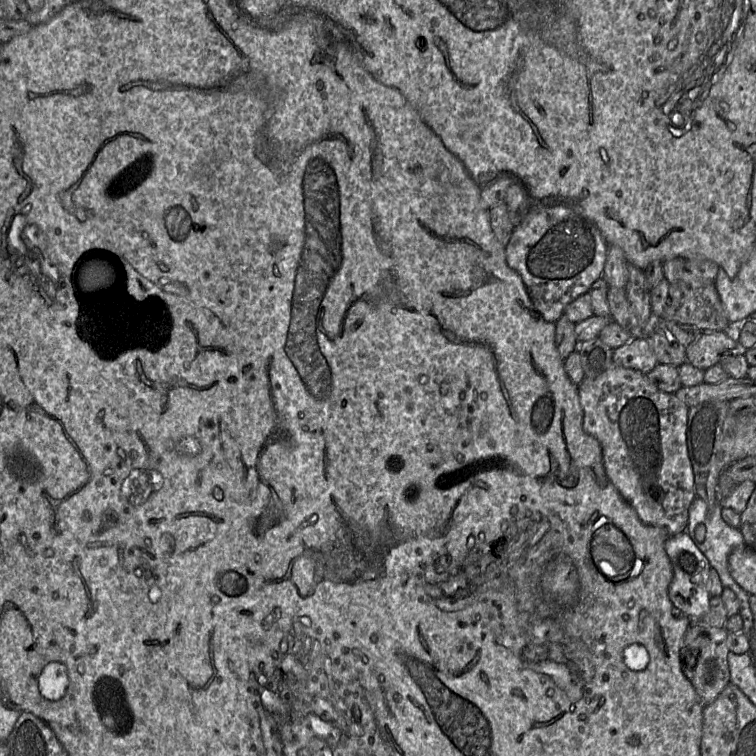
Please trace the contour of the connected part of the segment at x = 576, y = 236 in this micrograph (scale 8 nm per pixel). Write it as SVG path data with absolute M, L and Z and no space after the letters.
M533 202L506 246L506 261L521 276L543 319L555 323L565 307L602 276L607 252L608 244L591 220L568 206Z

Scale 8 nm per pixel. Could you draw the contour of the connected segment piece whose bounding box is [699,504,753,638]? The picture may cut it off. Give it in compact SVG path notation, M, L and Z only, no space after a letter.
M719 504L708 508L708 516L703 524L706 526L706 537L699 550L707 558L710 566L720 577L723 587L731 589L740 602L739 614L743 619L742 633L751 637L753 616L749 605L750 595L743 590L732 578L728 570L728 557L731 552L745 544L740 529L729 526L721 515L722 507Z

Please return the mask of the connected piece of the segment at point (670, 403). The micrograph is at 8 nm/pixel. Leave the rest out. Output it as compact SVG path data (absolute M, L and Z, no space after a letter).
M612 363L608 369L596 378L584 377L578 385L578 395L583 409L583 430L587 434L595 437L601 444L603 463L607 477L620 495L635 509L638 517L644 524L662 527L666 529L671 536L685 532L688 526L690 504L696 497L693 469L688 455L686 440L689 407L679 400L674 393L666 393L659 390L657 386L649 380L647 374L638 370L622 367L615 363Z

